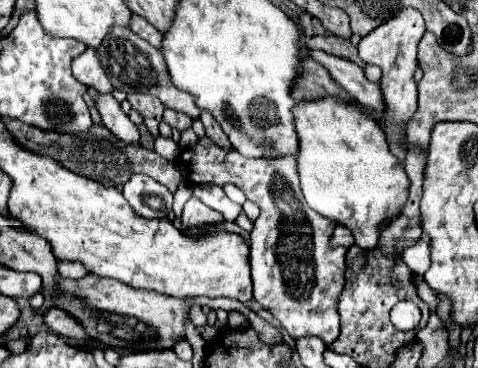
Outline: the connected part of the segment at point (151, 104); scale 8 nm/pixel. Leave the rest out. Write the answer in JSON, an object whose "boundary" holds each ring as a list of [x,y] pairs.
{"boundary":[[[141,93],[127,95],[127,101],[131,103],[131,107],[133,107],[135,111],[139,111],[139,113],[143,115],[145,125],[147,125],[149,131],[157,137],[157,135],[159,135],[157,127],[159,127],[159,121],[161,121],[163,109],[165,109],[163,103],[161,103],[157,97],[153,97],[153,95],[141,95]]]}

